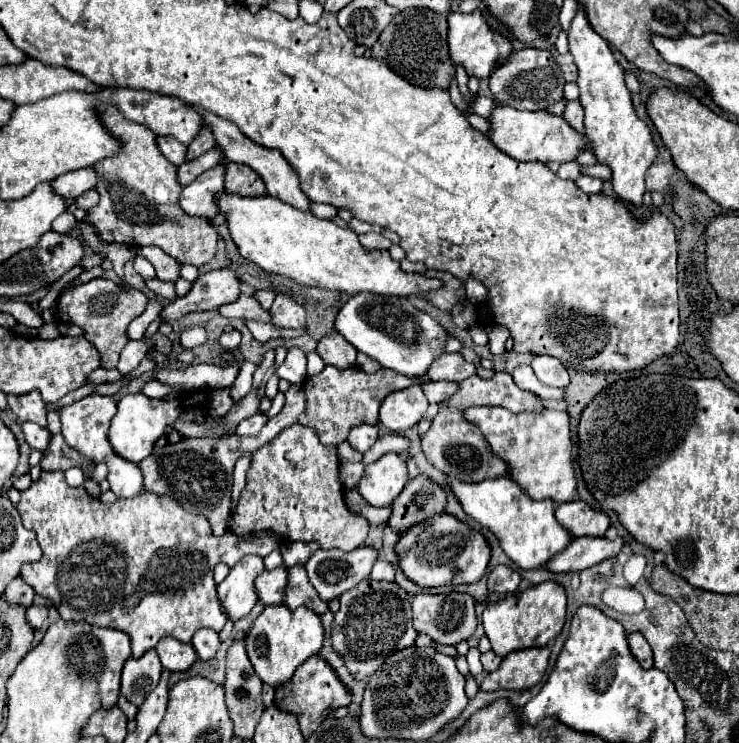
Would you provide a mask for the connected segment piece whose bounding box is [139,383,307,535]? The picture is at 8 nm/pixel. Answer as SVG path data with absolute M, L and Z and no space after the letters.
M299 383L291 385L285 393L285 407L279 415L271 417L265 427L261 429L259 435L255 437L245 437L237 439L235 435L223 437L221 441L213 439L203 439L203 437L183 437L179 443L165 443L161 449L157 449L149 459L143 459L139 463L143 475L145 475L145 487L151 493L157 495L169 495L177 503L183 503L183 507L189 513L203 515L211 529L213 535L223 535L225 533L225 519L231 509L231 487L233 487L233 465L235 461L247 453L247 451L257 451L261 445L269 443L279 431L285 427L293 425L299 415L305 411L305 391Z

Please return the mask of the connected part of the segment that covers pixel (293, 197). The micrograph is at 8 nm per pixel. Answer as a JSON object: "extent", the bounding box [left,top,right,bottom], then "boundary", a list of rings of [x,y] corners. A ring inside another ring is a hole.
{"extent":[197,109,311,211],"boundary":[[[197,109],[197,111],[203,115],[205,125],[209,125],[209,127],[213,129],[215,139],[217,139],[217,145],[219,145],[221,151],[225,153],[225,159],[235,161],[235,163],[241,163],[241,165],[247,165],[247,167],[251,167],[253,171],[257,171],[257,173],[261,175],[261,179],[265,181],[267,193],[269,193],[271,197],[277,197],[279,201],[289,203],[289,205],[293,205],[293,207],[297,207],[297,209],[301,209],[301,211],[311,211],[311,201],[309,201],[309,197],[301,191],[301,187],[299,187],[299,177],[297,177],[295,169],[285,161],[285,157],[283,157],[277,149],[267,149],[267,147],[257,145],[255,141],[251,141],[249,137],[245,137],[245,135],[237,129],[237,125],[233,125],[233,123],[229,123],[229,121],[221,119],[221,117],[213,115],[213,113],[209,113],[209,111],[201,111],[201,109]]]}

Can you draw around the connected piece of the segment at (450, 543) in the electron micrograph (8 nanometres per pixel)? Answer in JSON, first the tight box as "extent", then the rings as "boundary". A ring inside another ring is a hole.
{"extent":[395,513,491,587],"boundary":[[[449,513],[437,515],[437,519],[433,523],[425,523],[425,527],[413,527],[405,531],[395,551],[399,555],[403,573],[421,587],[477,583],[485,575],[491,559],[491,547],[487,539]]]}

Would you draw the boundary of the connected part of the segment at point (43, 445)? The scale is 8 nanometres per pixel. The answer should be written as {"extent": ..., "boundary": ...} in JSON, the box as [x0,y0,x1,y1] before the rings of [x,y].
{"extent":[23,423,53,451],"boundary":[[[23,423],[23,433],[25,433],[27,443],[39,451],[45,451],[51,443],[51,437],[53,437],[47,427],[41,427],[35,423]]]}

